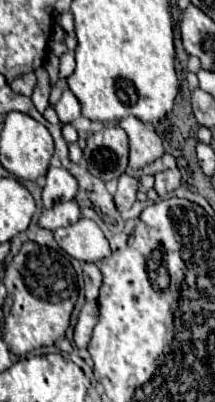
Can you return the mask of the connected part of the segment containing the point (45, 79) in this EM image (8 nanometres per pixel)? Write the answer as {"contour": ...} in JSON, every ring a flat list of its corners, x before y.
{"contour":[[40,68,40,70,36,70,36,76,38,76,38,82,36,82,36,86,34,86,34,92,32,92,32,102,34,102,34,106,36,106,36,110,38,112,44,112,46,108,48,108,48,94,50,94,50,76,48,76,48,72,44,70,44,68]]}

